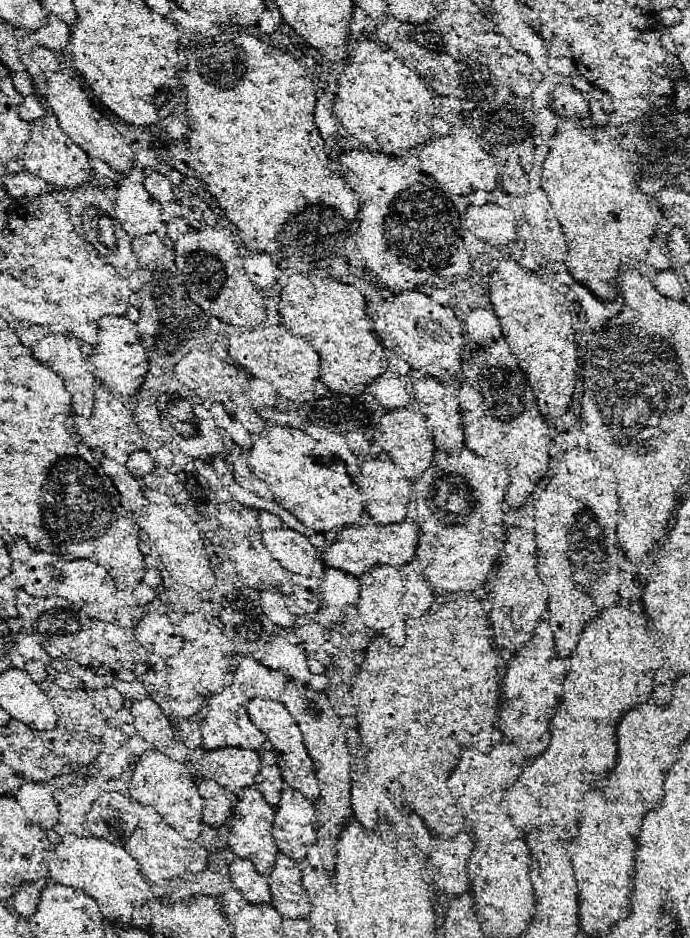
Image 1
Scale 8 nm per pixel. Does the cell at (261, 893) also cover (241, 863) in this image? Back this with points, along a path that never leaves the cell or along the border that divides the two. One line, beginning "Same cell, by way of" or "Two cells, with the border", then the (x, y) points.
Same cell, by way of (259, 882)

